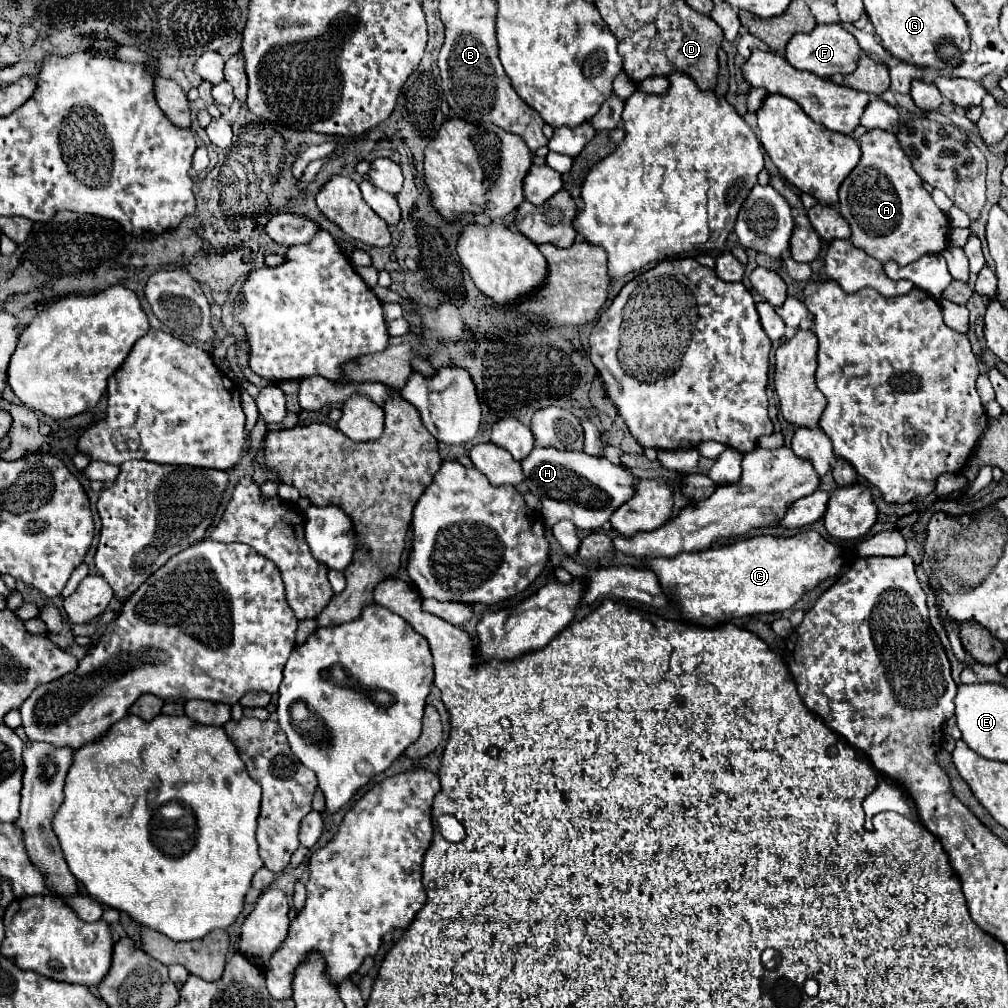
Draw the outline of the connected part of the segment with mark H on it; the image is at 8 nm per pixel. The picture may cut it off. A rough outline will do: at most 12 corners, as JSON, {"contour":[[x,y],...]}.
{"contour":[[535,446],[543,520],[597,530],[635,494],[627,466]]}

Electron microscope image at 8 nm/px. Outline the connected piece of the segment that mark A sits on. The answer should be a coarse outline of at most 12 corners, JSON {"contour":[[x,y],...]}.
{"contour":[[895,134],[861,136],[839,188],[851,242],[899,266],[947,248],[949,218]]}

